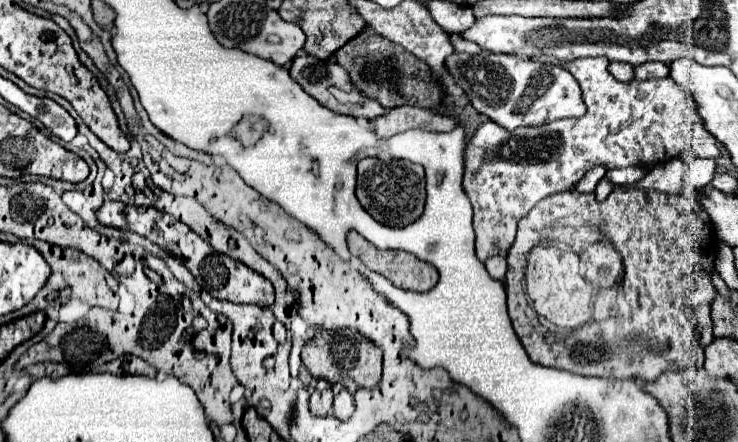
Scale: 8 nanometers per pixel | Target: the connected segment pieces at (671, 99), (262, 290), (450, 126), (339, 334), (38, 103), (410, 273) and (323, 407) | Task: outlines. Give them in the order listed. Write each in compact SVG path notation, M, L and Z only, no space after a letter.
M606 56L576 58L568 62L568 72L578 80L584 102L588 106L588 112L582 118L564 118L544 124L542 128L518 128L514 132L506 132L502 126L488 120L482 122L466 142L462 186L474 210L472 224L476 232L476 256L480 262L498 254L506 254L514 242L518 220L526 216L532 206L536 206L546 196L568 192L590 168L598 164L604 164L608 168L652 168L664 160L680 156L686 148L692 148L700 158L718 156L720 150L716 138L704 128L694 100L688 98L672 78L618 82L614 76L610 76L610 72L606 72L606 66Z
M192 232L192 244L176 244L176 252L182 256L186 268L194 274L196 282L206 288L214 298L228 300L236 304L256 304L256 306L272 306L274 302L274 286L262 274L244 266L242 262L232 260L226 254L216 252L206 240L202 240L196 232Z
M400 106L388 110L386 116L380 116L378 122L370 120L376 128L376 136L380 138L390 138L394 134L412 130L412 128L422 128L430 132L450 132L456 128L458 120L456 116L442 116L434 110L424 110L418 106Z
M352 328L318 332L314 340L310 338L302 348L302 362L314 378L322 378L332 384L354 382L362 388L374 388L382 376L382 350Z
M16 88L16 106L24 112L28 112L32 118L40 120L54 136L70 142L76 136L76 122L74 118L54 100L50 98L38 98L38 96L30 96L26 92L22 92L20 88Z
M358 232L348 234L348 246L352 256L356 256L366 268L388 278L396 288L428 292L438 282L438 272L432 264L426 264L408 252L378 250L368 240L362 240Z
M312 392L310 396L310 412L314 414L330 414L332 412L332 394L330 392Z

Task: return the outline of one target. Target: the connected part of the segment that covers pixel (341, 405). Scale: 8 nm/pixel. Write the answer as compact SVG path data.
M342 390L334 398L334 416L340 420L348 420L354 412L354 396L348 390Z

